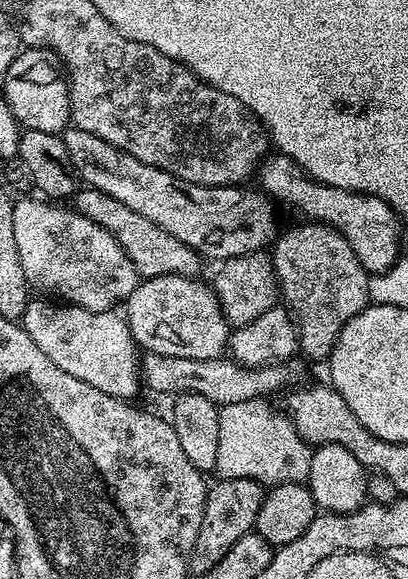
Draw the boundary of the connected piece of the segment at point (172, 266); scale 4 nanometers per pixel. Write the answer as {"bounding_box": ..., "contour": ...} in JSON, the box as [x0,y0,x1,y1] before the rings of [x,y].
{"bounding_box":[72,187,203,279],"contour":[[[86,187],[73,196],[72,207],[96,225],[103,227],[108,233],[112,233],[112,237],[116,237],[120,249],[124,249],[124,253],[130,258],[142,279],[151,279],[161,275],[194,277],[199,274],[197,271],[201,269],[203,260],[197,251],[184,245],[184,241],[176,241],[172,233],[148,221],[148,217],[140,217],[140,213],[128,209],[128,205],[116,201],[116,197],[108,197],[108,193],[100,193],[95,187]]]}

